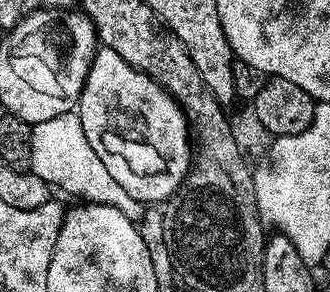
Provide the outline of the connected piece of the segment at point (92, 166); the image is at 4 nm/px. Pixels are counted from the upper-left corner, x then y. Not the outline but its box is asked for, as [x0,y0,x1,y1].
[29,111,120,205]

